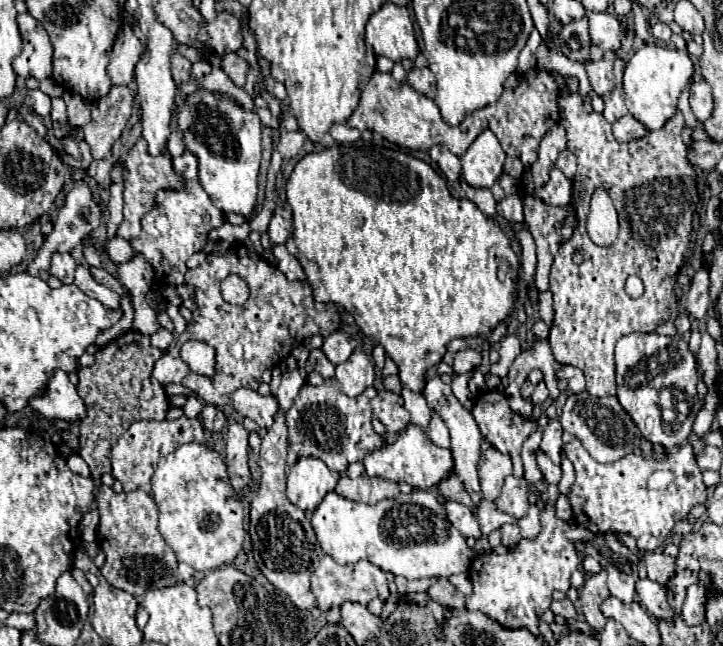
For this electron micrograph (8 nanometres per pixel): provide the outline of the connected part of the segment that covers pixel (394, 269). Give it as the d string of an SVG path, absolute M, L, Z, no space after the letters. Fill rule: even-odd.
M356 142L356 144L340 144L334 148L326 148L318 154L306 154L294 168L294 172L288 178L286 184L286 196L292 206L292 218L294 218L294 236L286 242L286 248L292 256L298 258L306 272L306 280L314 290L314 298L320 302L334 302L342 306L348 314L354 316L358 328L374 338L378 344L384 346L386 354L396 362L400 380L406 388L414 392L422 392L424 388L424 376L430 366L436 366L444 354L448 342L456 338L478 338L486 336L488 330L494 330L500 322L504 322L514 304L516 304L516 282L518 282L518 268L520 258L512 250L510 236L506 230L492 218L488 218L484 212L478 210L478 206L470 200L456 200L452 194L448 194L446 180L438 176L426 162L408 156L404 152L396 152L390 148Z

